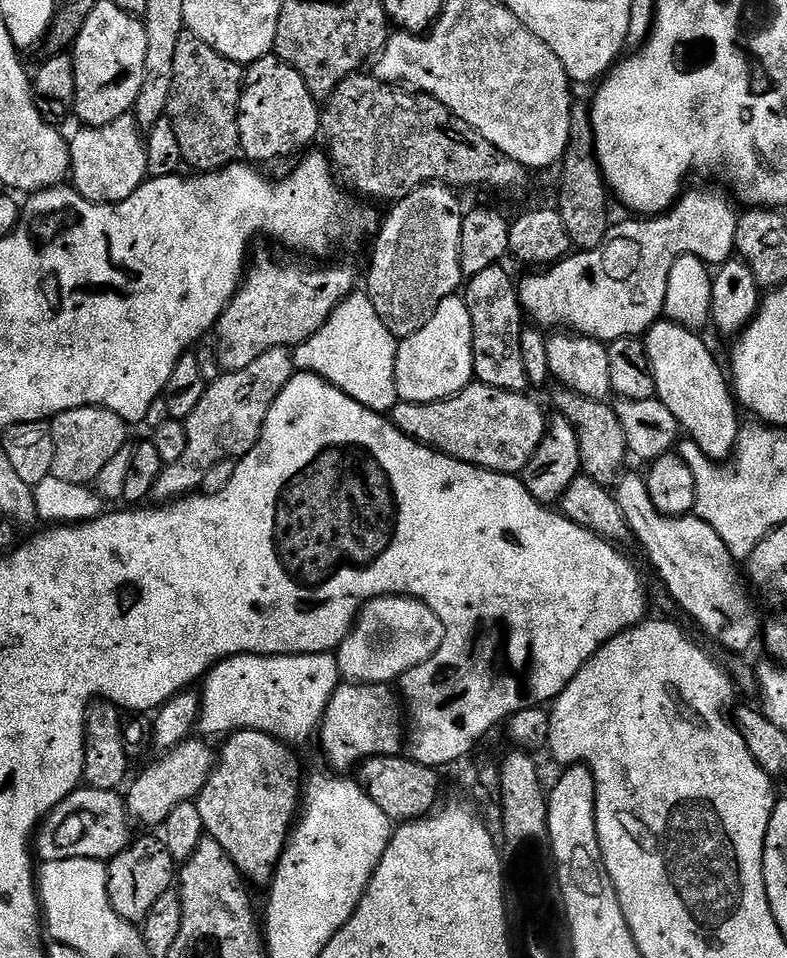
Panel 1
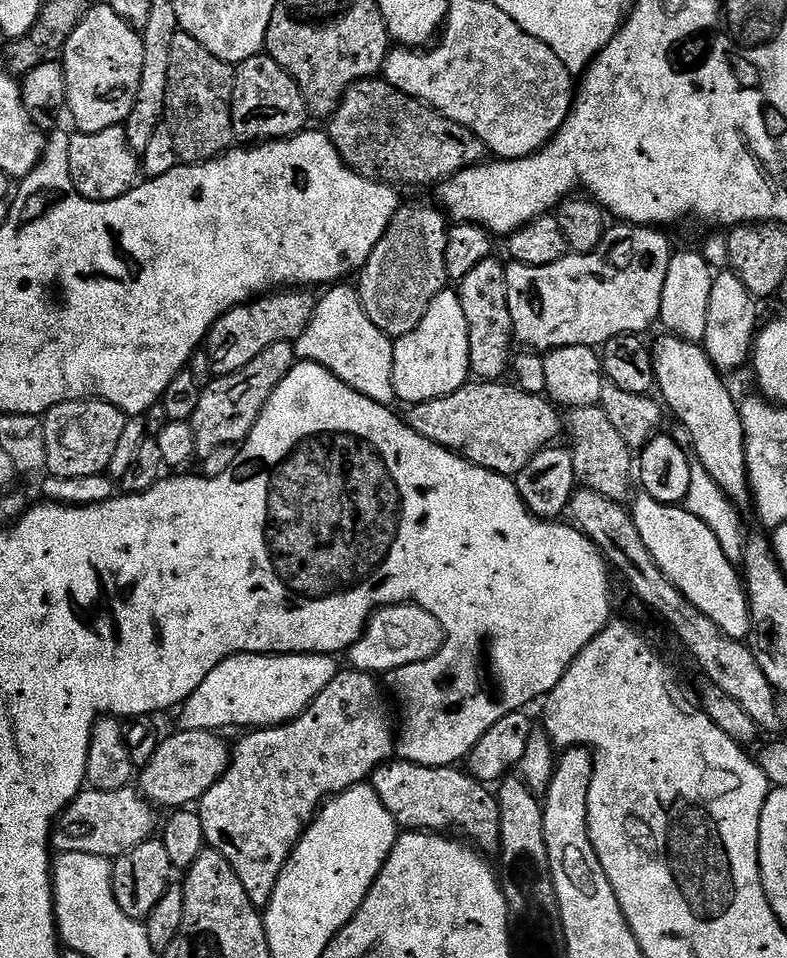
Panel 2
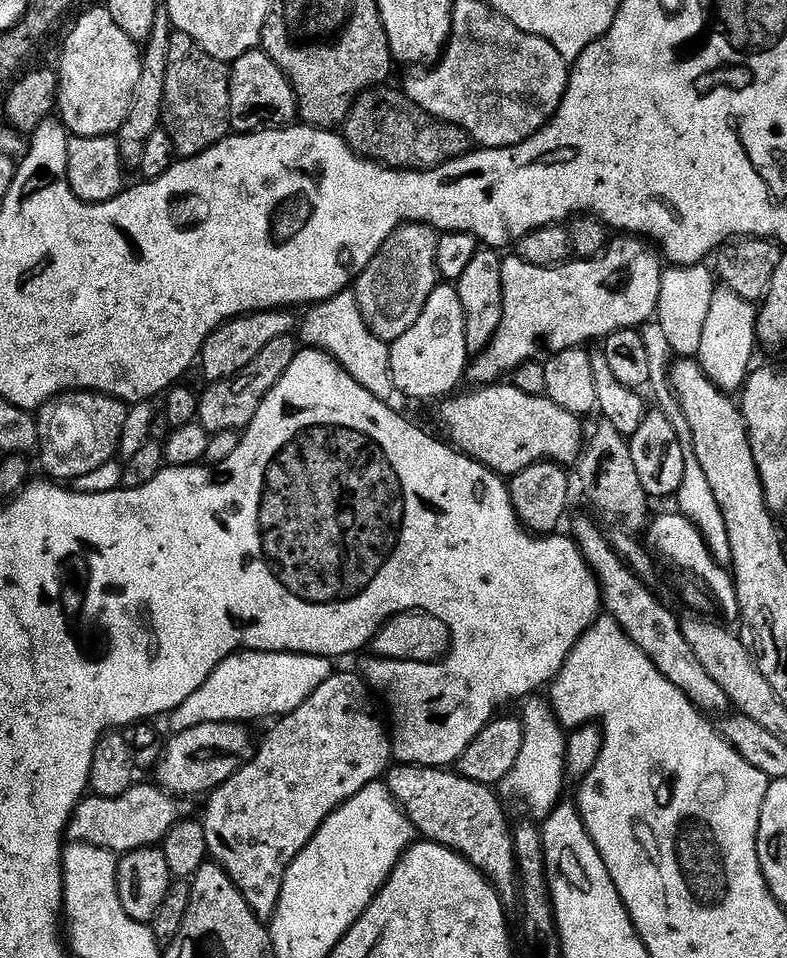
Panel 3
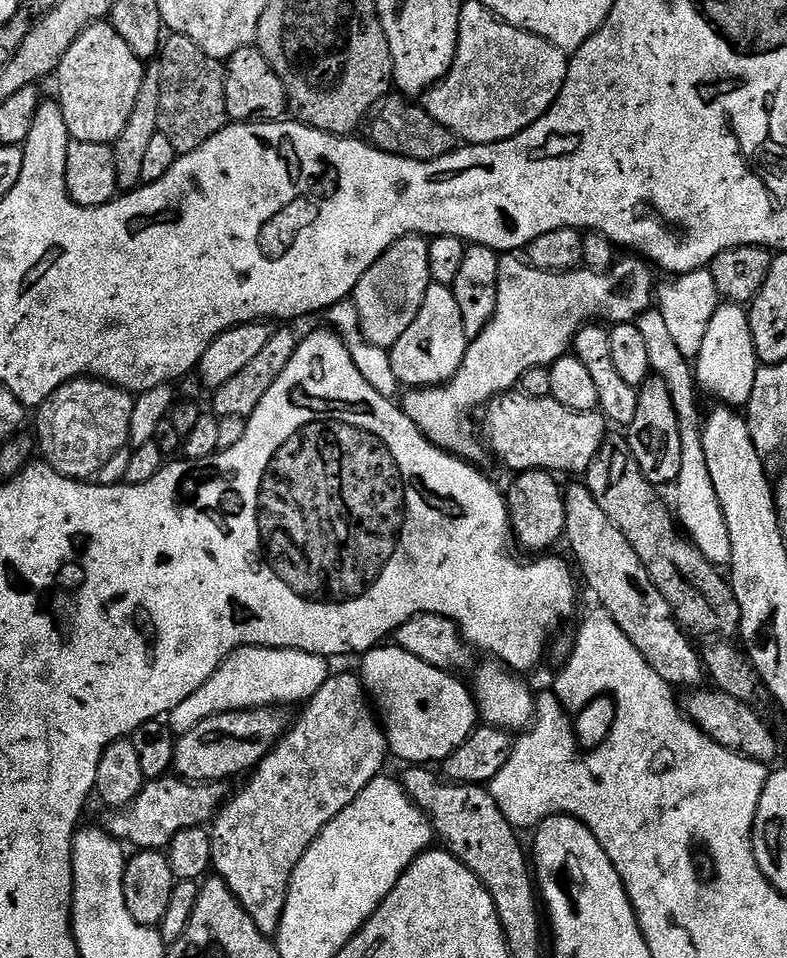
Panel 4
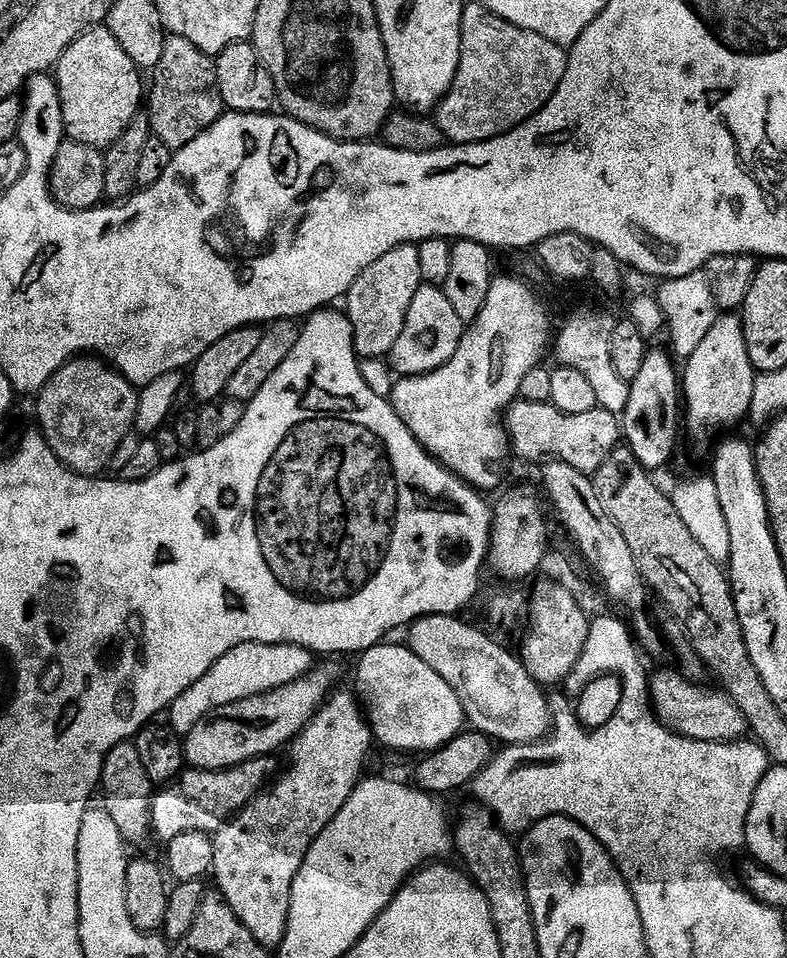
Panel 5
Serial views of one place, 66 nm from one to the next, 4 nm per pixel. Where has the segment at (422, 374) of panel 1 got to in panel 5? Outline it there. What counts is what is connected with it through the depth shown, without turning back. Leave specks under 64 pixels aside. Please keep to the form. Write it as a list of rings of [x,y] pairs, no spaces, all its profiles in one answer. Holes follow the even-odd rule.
[[[422,286],[418,294],[414,294],[414,302],[410,302],[410,314],[406,314],[406,326],[402,326],[402,334],[398,334],[398,342],[394,342],[394,350],[390,357],[390,367],[397,377],[421,376],[442,367],[450,358],[454,358],[454,350],[458,350],[458,342],[464,336],[466,325],[458,318],[454,306],[450,306],[450,298],[446,298],[443,288]]]

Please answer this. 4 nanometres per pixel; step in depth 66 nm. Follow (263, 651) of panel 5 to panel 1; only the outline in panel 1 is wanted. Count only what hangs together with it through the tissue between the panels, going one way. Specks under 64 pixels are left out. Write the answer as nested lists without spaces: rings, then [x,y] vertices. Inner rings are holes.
[[[327,652],[313,656],[229,656],[203,681],[199,735],[223,737],[243,730],[264,732],[289,746],[304,744],[315,732],[317,735],[328,703],[341,683],[336,657]]]

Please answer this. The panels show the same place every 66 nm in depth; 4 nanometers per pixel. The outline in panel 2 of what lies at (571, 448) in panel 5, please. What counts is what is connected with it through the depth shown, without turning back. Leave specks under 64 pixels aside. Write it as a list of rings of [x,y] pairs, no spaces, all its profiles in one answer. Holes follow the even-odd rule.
[[[469,382],[454,394],[413,404],[407,411],[406,423],[422,438],[509,478],[515,477],[534,454],[555,445],[562,436],[557,405],[544,396],[526,394],[508,382]]]

